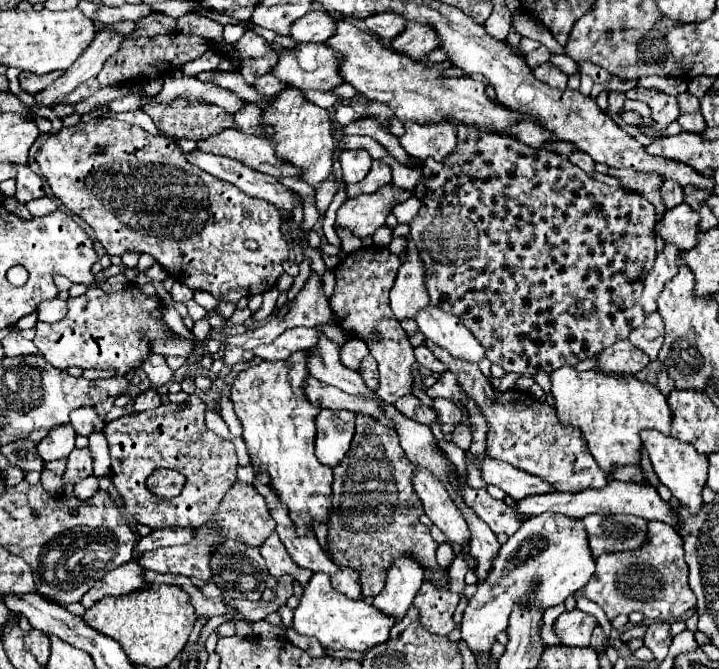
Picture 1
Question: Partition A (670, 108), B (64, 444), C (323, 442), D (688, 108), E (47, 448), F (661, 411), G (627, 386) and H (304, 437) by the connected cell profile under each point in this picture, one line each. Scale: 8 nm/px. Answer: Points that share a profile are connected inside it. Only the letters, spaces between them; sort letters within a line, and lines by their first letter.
A
B E
C
D
F G
H

